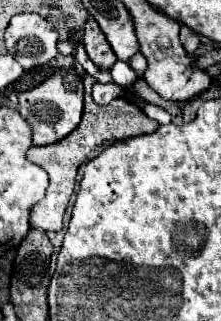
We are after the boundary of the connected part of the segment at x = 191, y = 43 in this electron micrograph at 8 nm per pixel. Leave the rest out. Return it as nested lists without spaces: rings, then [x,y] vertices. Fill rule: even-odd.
[[[181,26],[181,44],[183,44],[183,48],[189,52],[189,54],[193,54],[195,50],[197,50],[197,46],[199,46],[199,34],[195,34],[191,28],[187,28],[187,26]]]

